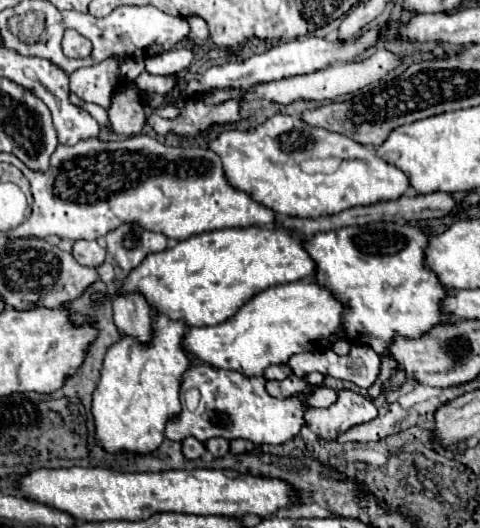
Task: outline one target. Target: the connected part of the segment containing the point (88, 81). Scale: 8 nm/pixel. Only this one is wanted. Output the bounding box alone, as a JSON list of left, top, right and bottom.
[69,58,119,108]

